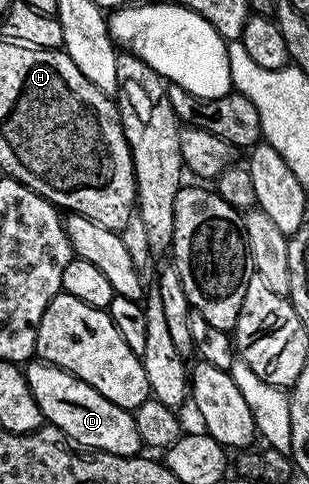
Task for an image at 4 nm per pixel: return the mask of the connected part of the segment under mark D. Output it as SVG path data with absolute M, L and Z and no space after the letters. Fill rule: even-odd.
M38 360L26 363L25 373L29 392L33 392L33 400L37 400L37 408L41 408L44 419L61 428L67 437L77 440L77 444L126 458L136 457L144 449L134 413L113 404L113 400L105 400L105 396L85 384L85 380Z

